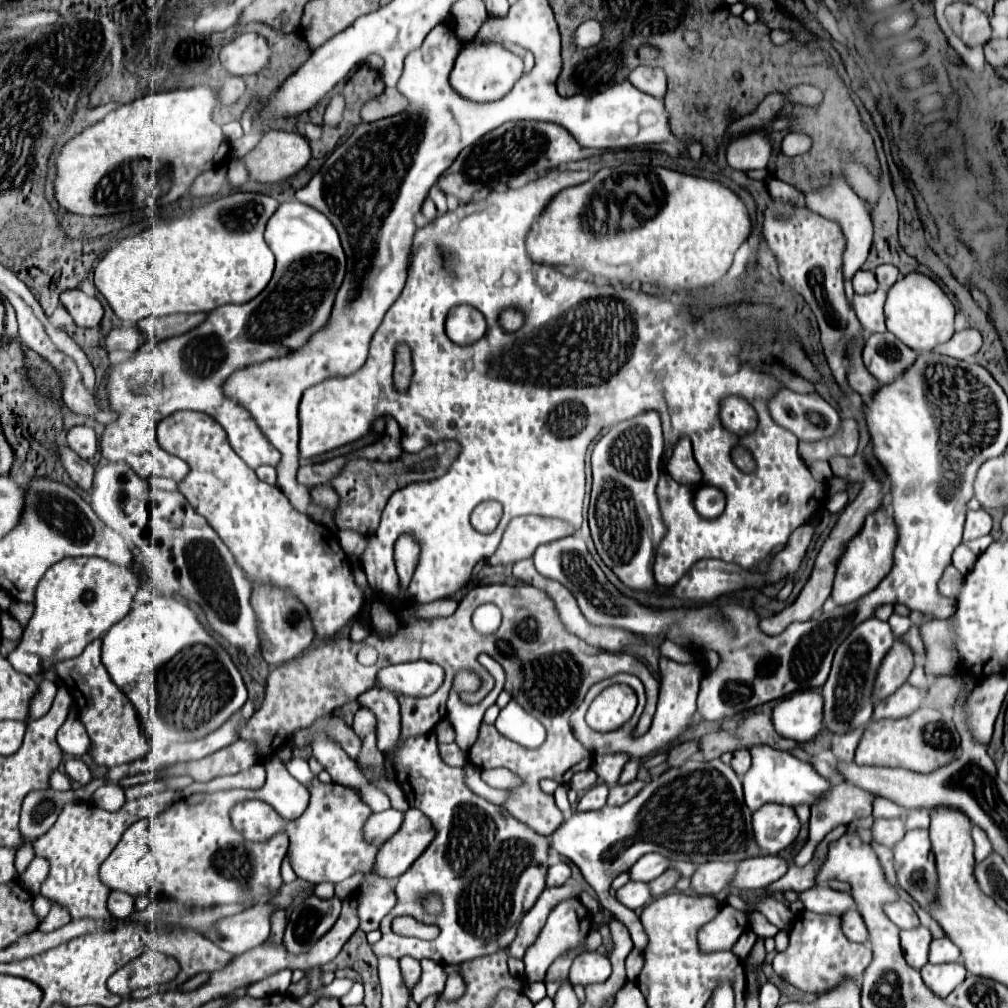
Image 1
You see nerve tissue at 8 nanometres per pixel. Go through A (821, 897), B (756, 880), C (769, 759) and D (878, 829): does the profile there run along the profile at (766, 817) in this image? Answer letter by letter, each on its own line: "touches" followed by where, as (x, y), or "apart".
A: apart
B: touches (768, 854)
C: touches (774, 803)
D: apart

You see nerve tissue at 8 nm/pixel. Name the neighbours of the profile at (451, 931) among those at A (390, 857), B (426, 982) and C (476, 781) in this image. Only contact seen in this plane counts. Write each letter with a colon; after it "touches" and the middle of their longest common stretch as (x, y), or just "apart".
A: touches (429, 843)
B: touches (432, 960)
C: touches (469, 788)

